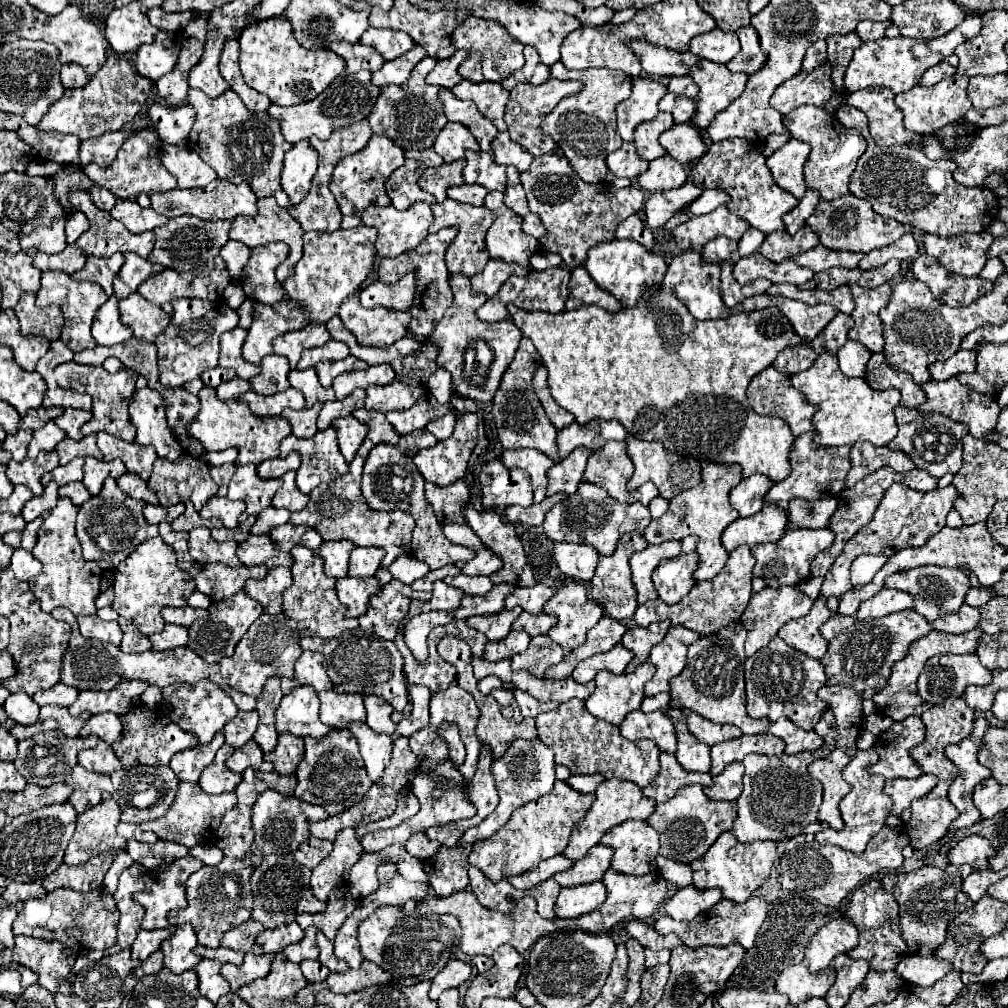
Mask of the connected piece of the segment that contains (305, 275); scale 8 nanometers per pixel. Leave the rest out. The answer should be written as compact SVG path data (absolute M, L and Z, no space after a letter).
M358 226L352 230L336 232L306 232L304 256L294 266L294 276L284 282L284 300L268 306L254 304L254 322L248 328L248 336L242 348L242 356L250 364L260 364L264 356L272 354L272 340L292 330L302 330L308 324L326 324L338 314L344 298L354 294L368 278L374 264L376 230Z

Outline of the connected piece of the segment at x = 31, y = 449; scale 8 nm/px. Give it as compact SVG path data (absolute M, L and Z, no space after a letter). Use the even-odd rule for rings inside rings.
M48 422L44 428L34 432L34 436L28 444L28 458L34 460L42 450L52 452L64 438L66 438L66 434L54 422Z

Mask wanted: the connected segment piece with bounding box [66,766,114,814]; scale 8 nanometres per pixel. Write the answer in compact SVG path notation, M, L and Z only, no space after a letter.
M76 766L72 770L72 774L66 778L66 784L74 788L68 802L78 814L88 810L90 806L96 806L102 800L102 792L110 792L110 794L114 792L110 776L88 772L82 766Z

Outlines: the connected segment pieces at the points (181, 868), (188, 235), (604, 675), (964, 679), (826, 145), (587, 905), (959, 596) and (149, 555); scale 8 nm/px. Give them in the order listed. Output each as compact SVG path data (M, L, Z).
M194 856L178 858L166 870L156 870L146 882L146 888L134 894L134 900L142 904L146 910L142 918L144 930L166 928L168 912L182 910L188 906L186 880L200 866L202 866L202 860Z
M176 216L170 218L166 226L154 228L154 250L150 252L148 260L152 264L162 264L164 268L174 268L174 270L190 270L190 268L200 268L206 264L210 258L218 256L220 248L228 242L228 232L230 232L232 220L220 220L220 222L210 222L210 220L200 220L198 216Z
M650 662L638 666L632 674L610 674L606 670L596 674L596 690L586 700L586 708L596 718L620 726L628 712L640 708L644 700L644 684L654 676L656 668Z
M942 654L926 662L918 678L918 694L928 704L944 704L948 698L960 698L966 686L986 686L990 680L992 672L980 664L976 654Z
M800 106L792 110L788 116L784 116L784 124L796 140L808 142L812 146L808 162L804 164L804 180L808 188L818 190L824 200L834 200L846 194L848 178L854 172L858 158L866 150L864 136L854 128L846 128L838 124L836 116L830 116L824 108L818 106Z
M602 882L562 888L556 902L556 914L558 918L584 916L588 912L598 910L604 900L606 900L606 888Z
M918 566L914 570L896 572L886 578L886 588L904 590L912 594L914 598L914 610L922 614L928 622L934 622L938 616L958 612L958 608L964 604L966 592L970 590L970 580L962 570L952 568L938 568L938 566Z
M150 538L140 544L116 570L114 570L114 602L112 608L126 620L130 620L144 636L158 634L164 628L162 608L184 606L190 594L196 590L188 572L176 564L176 552L160 538Z

